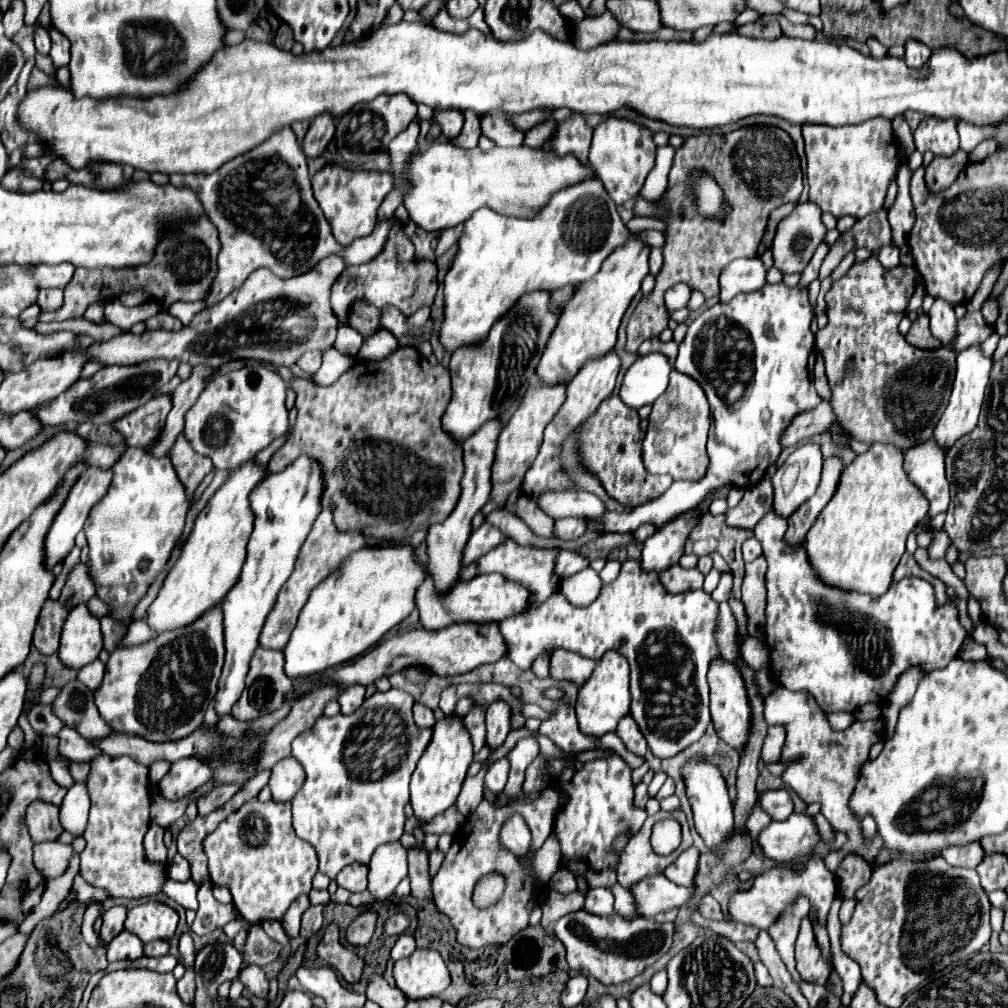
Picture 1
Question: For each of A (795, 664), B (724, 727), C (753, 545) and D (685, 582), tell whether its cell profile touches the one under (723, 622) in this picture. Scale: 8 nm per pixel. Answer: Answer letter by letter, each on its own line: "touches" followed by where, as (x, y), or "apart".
A: apart
B: touches (726, 659)
C: apart
D: apart

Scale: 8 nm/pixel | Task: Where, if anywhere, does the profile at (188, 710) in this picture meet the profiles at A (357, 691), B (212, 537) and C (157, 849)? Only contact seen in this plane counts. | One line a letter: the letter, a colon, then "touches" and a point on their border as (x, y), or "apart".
A: apart
B: touches (192, 621)
C: apart

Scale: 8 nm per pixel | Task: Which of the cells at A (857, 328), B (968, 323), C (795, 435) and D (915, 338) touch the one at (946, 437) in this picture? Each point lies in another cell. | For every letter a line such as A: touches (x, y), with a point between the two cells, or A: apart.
A: touches (948, 397)
B: touches (968, 347)
C: apart
D: apart

